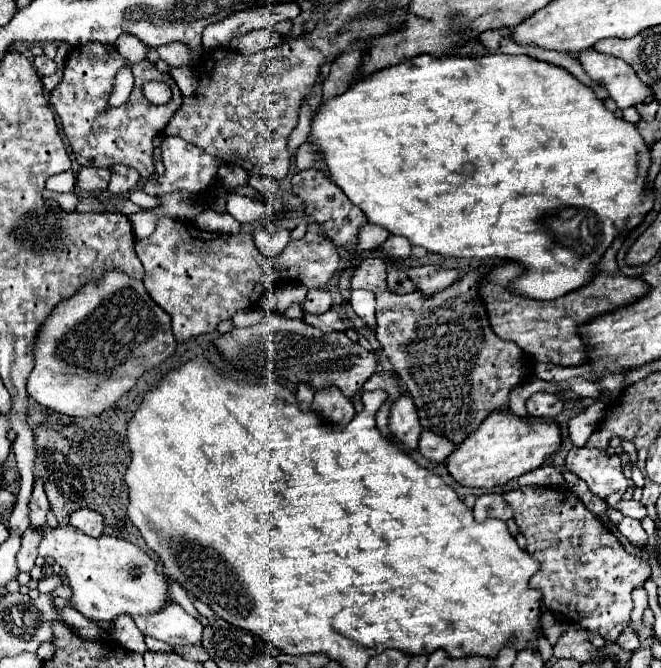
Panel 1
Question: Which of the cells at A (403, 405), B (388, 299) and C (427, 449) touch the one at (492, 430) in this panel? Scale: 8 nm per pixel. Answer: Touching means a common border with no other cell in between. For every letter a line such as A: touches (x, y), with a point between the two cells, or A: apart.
A: apart
B: touches (475, 428)
C: touches (449, 454)

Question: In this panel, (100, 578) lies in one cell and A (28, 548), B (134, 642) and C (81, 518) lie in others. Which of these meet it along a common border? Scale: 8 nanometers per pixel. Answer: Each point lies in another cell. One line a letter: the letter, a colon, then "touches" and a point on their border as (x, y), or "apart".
A: touches (40, 540)
B: touches (122, 615)
C: touches (84, 531)

